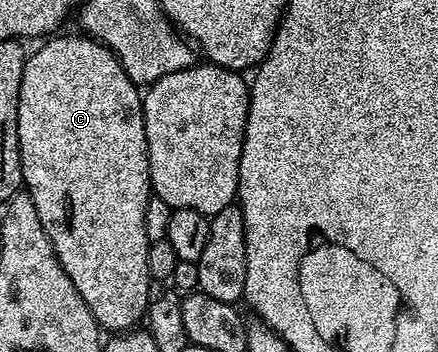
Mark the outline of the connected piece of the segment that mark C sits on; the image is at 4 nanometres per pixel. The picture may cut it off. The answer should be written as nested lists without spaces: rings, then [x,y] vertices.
[[[85,33],[62,34],[47,38],[43,47],[26,56],[18,94],[22,182],[36,205],[36,213],[40,213],[40,225],[52,241],[64,273],[84,297],[99,328],[106,333],[125,333],[147,318],[152,298],[148,269],[151,241],[144,229],[144,209],[148,209],[152,188],[142,95],[139,84],[130,80],[103,43]]]

